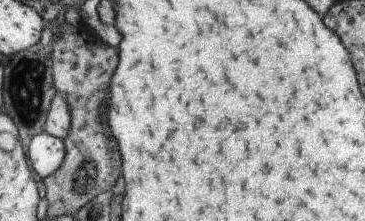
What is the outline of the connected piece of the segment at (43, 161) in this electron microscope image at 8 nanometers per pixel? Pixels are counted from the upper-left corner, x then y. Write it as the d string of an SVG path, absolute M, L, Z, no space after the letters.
M42 132L30 139L26 156L32 170L44 180L61 165L64 153L62 140Z

